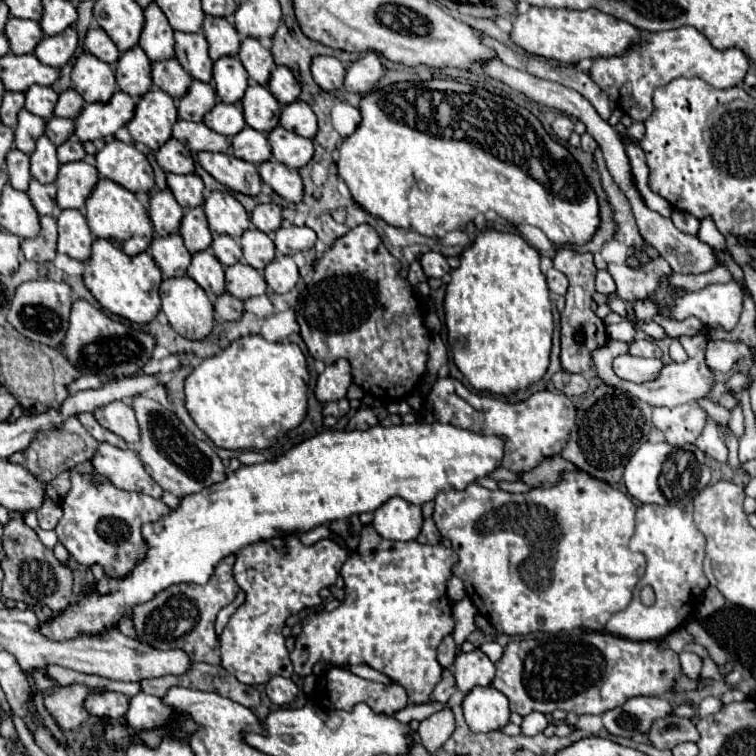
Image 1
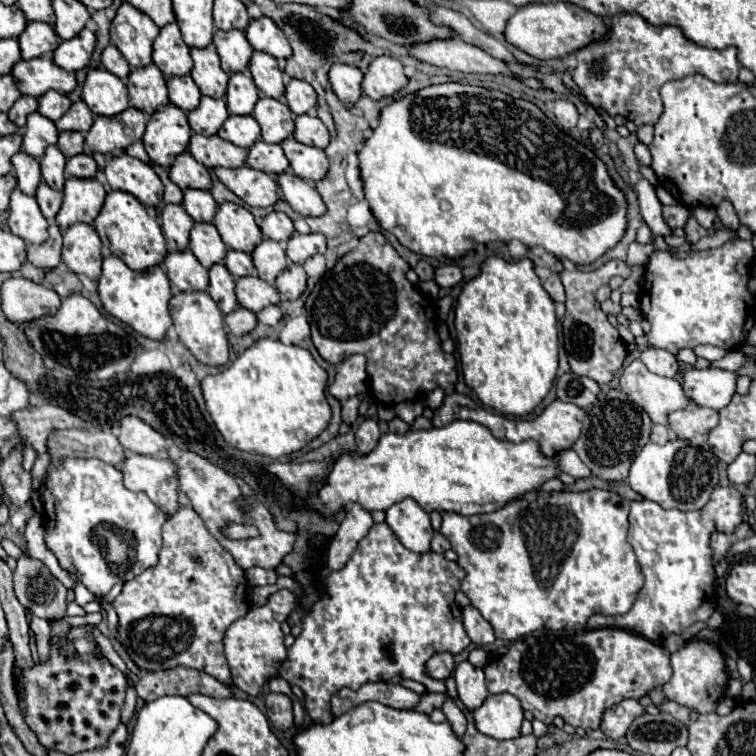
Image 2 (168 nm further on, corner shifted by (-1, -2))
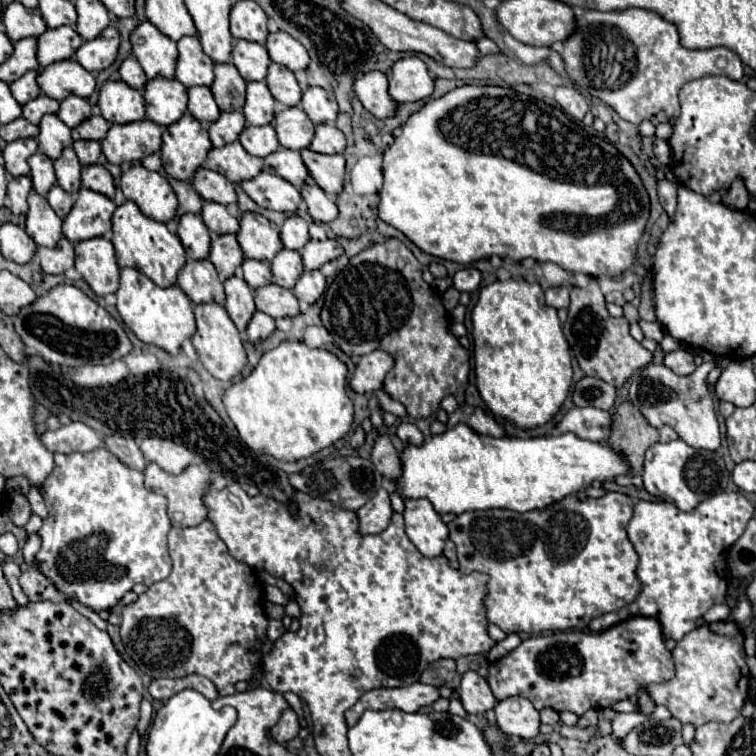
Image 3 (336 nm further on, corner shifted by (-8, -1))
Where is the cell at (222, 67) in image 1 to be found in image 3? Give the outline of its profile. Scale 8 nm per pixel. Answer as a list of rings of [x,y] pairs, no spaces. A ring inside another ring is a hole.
[[[249,82],[247,84],[243,114],[247,118],[247,124],[251,124],[251,126],[263,126],[263,124],[273,122],[275,100],[265,82]]]

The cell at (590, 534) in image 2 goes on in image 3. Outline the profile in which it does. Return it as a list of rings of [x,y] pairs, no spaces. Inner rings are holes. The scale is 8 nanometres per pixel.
[[[605,492],[605,496],[601,498],[587,498],[587,500],[579,500],[577,496],[567,496],[565,500],[559,500],[547,508],[541,510],[529,510],[529,512],[513,512],[513,510],[483,510],[483,512],[463,512],[459,514],[453,522],[449,522],[449,538],[455,542],[457,546],[457,558],[459,558],[459,570],[469,574],[469,572],[481,572],[487,574],[487,596],[483,600],[485,604],[485,612],[487,612],[487,620],[497,624],[505,634],[539,634],[543,630],[583,630],[591,618],[607,614],[607,612],[615,612],[625,608],[627,604],[631,604],[633,600],[637,600],[637,592],[641,592],[641,582],[637,580],[637,552],[633,548],[633,544],[627,538],[627,524],[633,516],[633,500],[631,496],[619,494],[619,492]]]

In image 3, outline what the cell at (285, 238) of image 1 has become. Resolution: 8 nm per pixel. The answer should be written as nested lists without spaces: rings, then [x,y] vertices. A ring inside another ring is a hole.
[[[309,240],[299,254],[303,258],[303,266],[307,270],[315,270],[329,260],[339,258],[343,254],[343,248],[337,240]]]

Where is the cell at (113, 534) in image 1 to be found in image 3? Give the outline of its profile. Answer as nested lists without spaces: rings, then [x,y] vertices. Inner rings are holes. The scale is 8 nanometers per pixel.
[[[105,448],[55,454],[55,468],[39,490],[49,514],[37,532],[41,536],[41,550],[35,558],[43,562],[39,570],[51,578],[65,596],[75,596],[95,612],[111,610],[119,598],[133,588],[133,584],[143,582],[145,586],[151,586],[169,576],[171,558],[167,554],[167,532],[171,530],[171,522],[167,518],[167,500],[143,486],[143,472],[121,464]]]

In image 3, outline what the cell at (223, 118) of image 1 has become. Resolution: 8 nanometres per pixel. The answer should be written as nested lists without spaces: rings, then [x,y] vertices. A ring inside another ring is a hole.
[[[271,124],[265,126],[247,126],[241,134],[239,134],[239,142],[243,144],[243,148],[259,158],[265,158],[267,154],[275,152],[279,148],[277,142],[277,134],[275,128]]]

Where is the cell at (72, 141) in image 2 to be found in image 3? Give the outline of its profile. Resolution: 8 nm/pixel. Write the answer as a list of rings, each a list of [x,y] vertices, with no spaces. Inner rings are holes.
[[[77,140],[73,142],[73,150],[77,152],[77,158],[83,166],[95,164],[101,156],[101,144],[97,144],[95,140]]]

